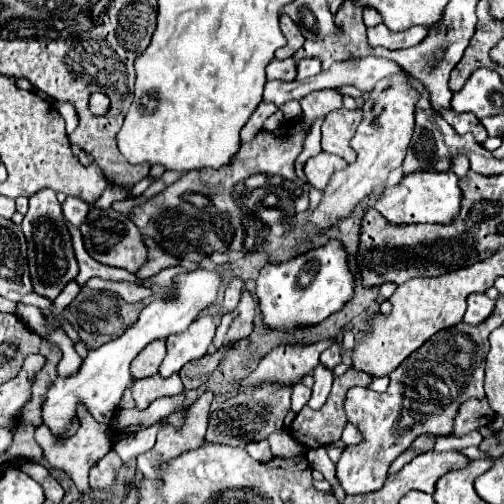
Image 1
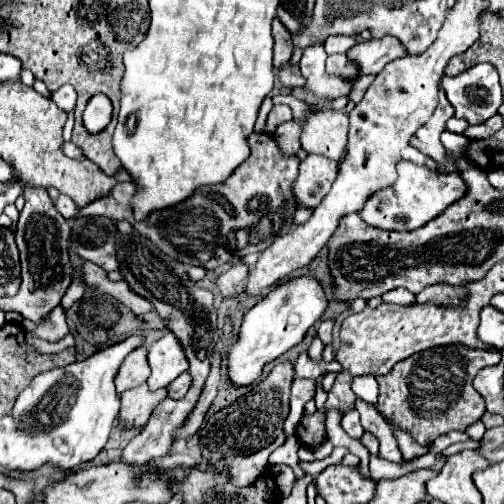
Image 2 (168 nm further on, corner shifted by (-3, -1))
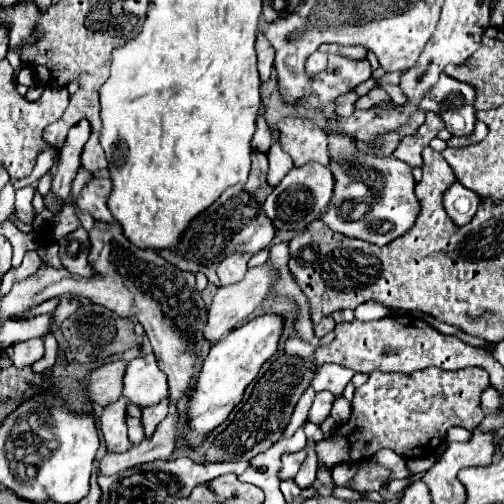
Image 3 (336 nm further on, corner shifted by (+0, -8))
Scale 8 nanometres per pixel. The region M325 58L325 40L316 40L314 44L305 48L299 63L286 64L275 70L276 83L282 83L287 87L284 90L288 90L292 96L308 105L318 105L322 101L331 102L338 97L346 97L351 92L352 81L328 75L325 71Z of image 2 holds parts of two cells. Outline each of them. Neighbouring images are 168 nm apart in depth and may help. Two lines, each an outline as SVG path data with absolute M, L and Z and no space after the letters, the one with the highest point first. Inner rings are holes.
M316 40L305 48L297 65L306 82L302 88L291 89L292 96L308 105L318 105L322 101L331 102L338 97L346 97L351 92L352 81L326 73L325 58L325 40Z
M286 64L282 68L277 68L275 70L276 83L282 83L284 87L288 90L295 87L304 87L306 79L302 76L300 67L297 64Z

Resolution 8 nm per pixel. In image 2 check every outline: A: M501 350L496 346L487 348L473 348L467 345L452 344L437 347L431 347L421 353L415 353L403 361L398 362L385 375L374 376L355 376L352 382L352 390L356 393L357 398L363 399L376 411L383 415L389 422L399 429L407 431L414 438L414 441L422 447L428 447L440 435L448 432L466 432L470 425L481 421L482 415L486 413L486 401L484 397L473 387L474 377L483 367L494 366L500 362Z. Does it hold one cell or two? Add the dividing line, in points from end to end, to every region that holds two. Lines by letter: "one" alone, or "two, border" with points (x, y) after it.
A: two, border (375, 378), (378, 384), (378, 395), (374, 404)

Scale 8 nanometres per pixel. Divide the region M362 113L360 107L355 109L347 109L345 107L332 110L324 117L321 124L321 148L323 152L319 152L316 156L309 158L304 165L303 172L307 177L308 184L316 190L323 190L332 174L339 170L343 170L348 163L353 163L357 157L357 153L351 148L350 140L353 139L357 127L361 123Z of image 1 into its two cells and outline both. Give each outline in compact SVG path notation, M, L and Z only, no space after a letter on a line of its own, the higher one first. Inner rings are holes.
M342 107L329 112L321 124L322 151L353 163L357 153L351 148L350 140L353 139L361 120L360 107L355 109Z
M319 152L319 154L307 160L303 172L305 172L307 182L312 188L323 190L326 184L329 183L332 174L343 170L347 165L348 162L342 160L341 157Z

